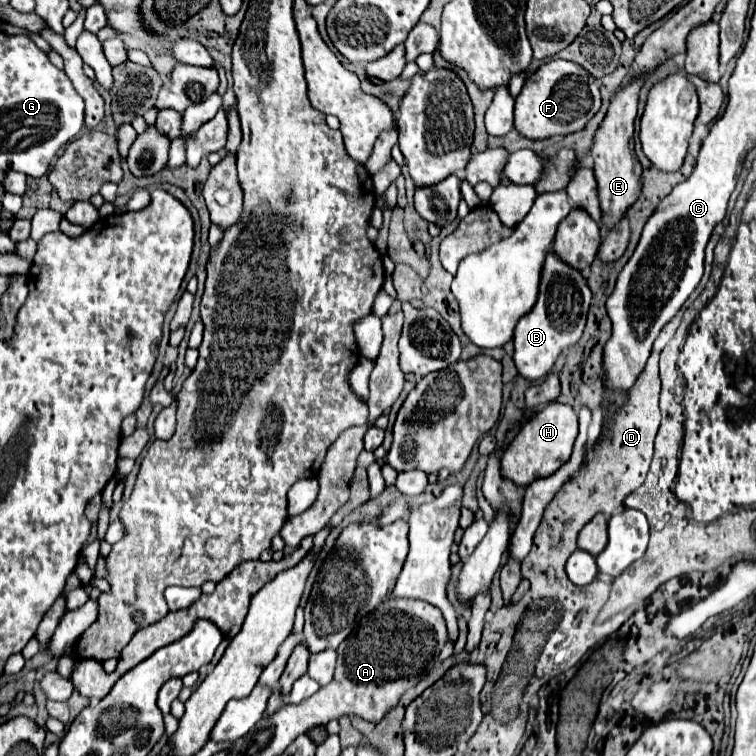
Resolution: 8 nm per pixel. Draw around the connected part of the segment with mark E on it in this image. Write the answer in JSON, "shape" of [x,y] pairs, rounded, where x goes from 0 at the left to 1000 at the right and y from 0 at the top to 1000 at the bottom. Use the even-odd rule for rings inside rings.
{"shape":[[[849,104],[841,107],[841,112],[831,112],[831,118],[820,115],[812,123],[807,144],[791,168],[791,173],[786,179],[786,192],[780,197],[780,202],[786,208],[786,234],[791,242],[796,295],[802,298],[804,306],[820,295],[820,290],[828,284],[828,279],[847,261],[849,218],[847,218],[841,200],[839,200],[839,157],[841,157],[847,115],[849,115]]]}

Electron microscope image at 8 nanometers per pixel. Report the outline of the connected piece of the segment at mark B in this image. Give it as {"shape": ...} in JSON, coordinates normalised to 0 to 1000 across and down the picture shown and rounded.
{"shape":[[[725,335],[720,348],[720,361],[714,372],[714,390],[701,414],[696,414],[683,435],[680,435],[680,483],[688,499],[698,504],[709,504],[728,493],[738,470],[757,459],[772,438],[778,403],[780,403],[780,382],[762,356],[746,351],[733,335]]]}

